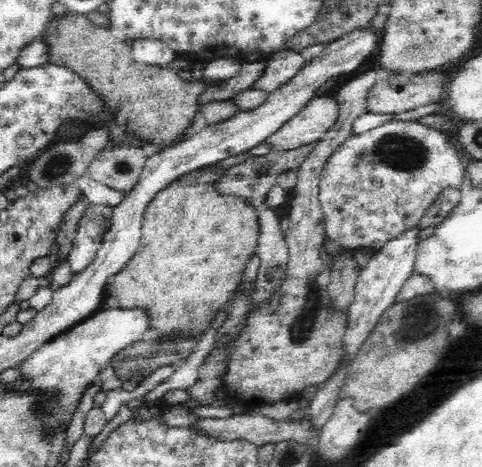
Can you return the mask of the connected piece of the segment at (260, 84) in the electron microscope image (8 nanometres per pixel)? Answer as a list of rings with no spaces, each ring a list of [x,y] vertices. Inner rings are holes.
[[[281,49],[274,52],[269,56],[265,73],[249,89],[261,89],[271,93],[295,77],[306,63],[305,58],[293,50]]]

